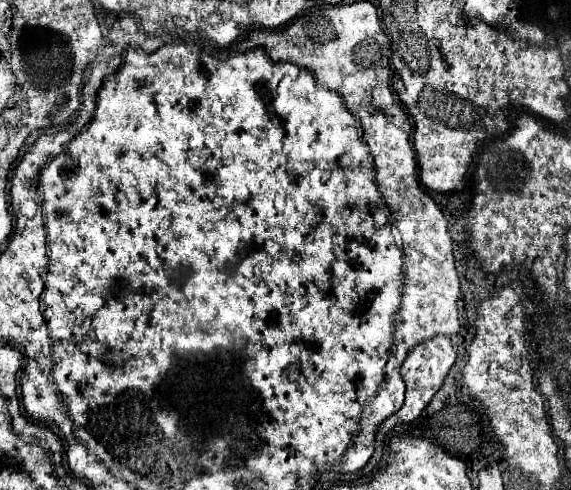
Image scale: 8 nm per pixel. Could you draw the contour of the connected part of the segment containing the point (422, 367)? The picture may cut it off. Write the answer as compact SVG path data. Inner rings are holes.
M432 336L408 352L400 366L402 378L420 378L420 412L440 390L448 370L456 360L456 352L448 336Z

